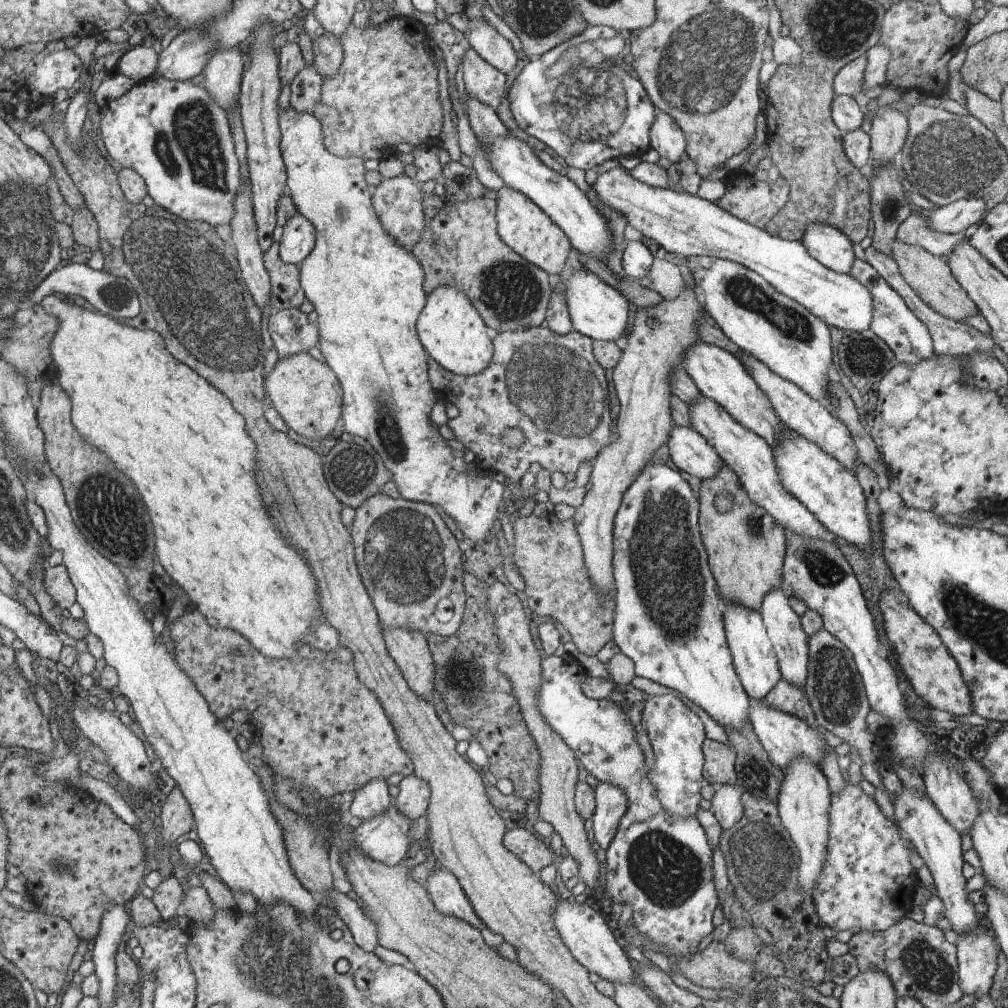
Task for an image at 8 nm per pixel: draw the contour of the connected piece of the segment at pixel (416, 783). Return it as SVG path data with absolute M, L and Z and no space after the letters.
M413 773L404 777L397 787L398 794L393 803L406 818L414 821L426 815L430 803L430 786L426 782L414 776Z

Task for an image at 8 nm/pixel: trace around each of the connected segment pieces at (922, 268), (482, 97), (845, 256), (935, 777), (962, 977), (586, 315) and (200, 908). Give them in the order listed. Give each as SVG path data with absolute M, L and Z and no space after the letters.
M897 239L892 244L892 257L908 287L934 312L956 322L964 322L968 317L979 313L976 304L956 281L945 259L930 254L918 244L908 246L908 244L898 242Z
M471 47L462 58L461 70L468 97L476 98L496 111L504 97L507 76L484 62Z
M808 224L800 242L812 258L834 272L850 275L856 264L853 243L836 227Z
M930 754L924 762L924 785L926 786L925 795L932 800L932 804L936 806L936 810L956 828L956 832L962 834L970 834L972 824L976 822L978 814L980 814L980 800L976 798L976 794L972 792L967 780L960 778L960 772L956 770L956 762L943 754Z
M980 926L968 934L961 934L955 944L960 990L979 999L987 995L992 987L999 955L999 946L988 933Z
M582 268L565 272L551 280L552 288L564 294L572 318L573 330L594 341L616 342L626 334L630 322L630 302L616 289L603 282L592 271Z
M193 886L184 892L180 912L191 919L194 925L208 926L214 920L217 910L203 887Z

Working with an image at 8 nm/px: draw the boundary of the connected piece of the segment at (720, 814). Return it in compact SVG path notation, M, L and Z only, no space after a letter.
M738 783L717 787L710 811L714 813L723 830L732 829L740 821L742 814L745 814L742 806L744 792L744 788Z

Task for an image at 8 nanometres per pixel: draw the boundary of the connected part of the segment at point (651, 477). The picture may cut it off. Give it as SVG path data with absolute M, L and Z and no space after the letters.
M650 463L644 466L644 470L636 476L636 480L630 484L630 488L626 490L620 508L614 518L614 581L615 581L615 606L613 619L612 639L620 648L625 656L628 656L635 665L636 676L651 680L654 683L666 686L676 692L682 694L690 702L706 712L712 720L716 721L724 728L736 728L741 731L750 725L750 698L747 696L746 690L742 687L742 682L737 676L732 656L728 647L724 629L724 610L725 604L716 591L717 582L710 570L708 564L708 556L702 544L699 530L699 499L692 494L690 484L678 470L672 470L664 464Z

